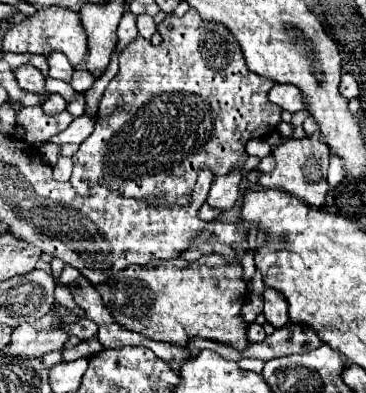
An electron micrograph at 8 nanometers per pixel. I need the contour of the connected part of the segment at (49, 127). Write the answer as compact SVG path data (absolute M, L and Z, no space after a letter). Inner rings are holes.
M39 105L23 107L17 113L17 123L21 123L25 127L29 143L41 143L41 141L51 139L53 135L63 131L71 121L73 121L73 115L69 115L67 111L49 117L43 113L43 109Z

